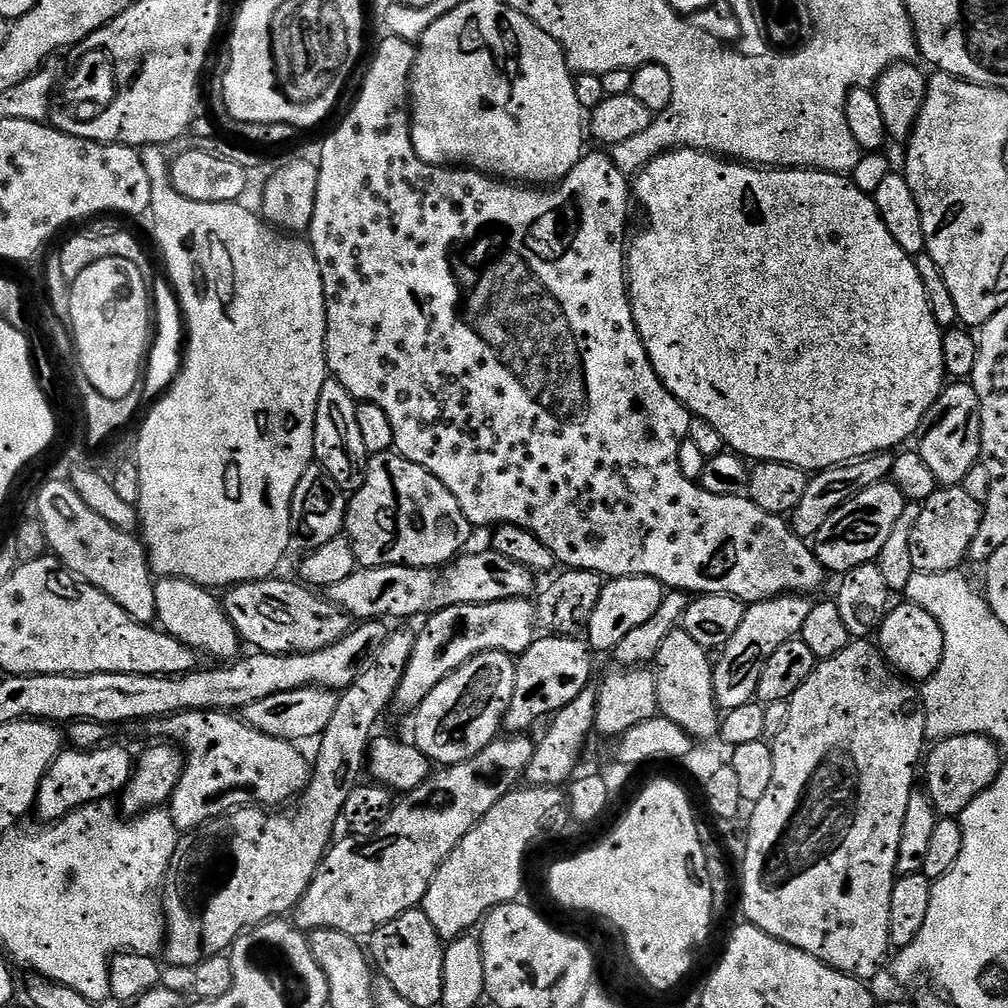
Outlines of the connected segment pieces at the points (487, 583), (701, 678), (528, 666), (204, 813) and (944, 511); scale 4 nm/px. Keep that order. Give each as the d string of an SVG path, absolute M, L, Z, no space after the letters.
M491 550L471 552L451 561L443 570L405 564L383 564L373 568L360 566L350 574L350 578L342 578L342 582L334 582L334 586L327 588L326 596L356 622L387 621L388 616L400 620L396 622L404 622L407 616L423 617L459 604L489 604L533 595L534 573L531 568L522 562L514 562L514 558L506 558L506 554Z
M677 630L669 634L666 642L662 642L662 650L658 650L654 661L659 715L665 716L670 722L678 722L697 741L708 740L711 736L715 737L719 733L722 719L714 694L714 678L712 677L714 664L711 659L708 661L708 656L710 656L709 649L694 642L694 638L690 638L688 632Z
M544 634L536 639L526 651L519 653L516 660L516 681L514 682L514 698L504 715L503 727L509 733L520 734L535 722L539 716L551 717L566 702L574 702L578 694L586 687L592 676L592 656L589 645L583 639L572 634Z
M228 710L178 712L159 721L161 737L182 746L186 753L184 773L170 801L172 821L181 833L187 834L212 820L255 802L260 806L276 806L279 800L299 797L308 787L310 760L299 752L295 743L254 730L239 715Z
M963 486L937 487L930 498L920 504L914 534L910 534L910 558L917 572L950 572L969 559L968 551L978 535L984 517L981 501L970 498Z

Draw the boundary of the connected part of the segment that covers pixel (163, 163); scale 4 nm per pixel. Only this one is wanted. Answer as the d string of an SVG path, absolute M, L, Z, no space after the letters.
M149 146L140 152L146 174L150 174L150 217L156 240L160 243L160 252L164 255L164 264L168 267L168 276L172 279L169 280L171 287L177 288L180 296L184 296L184 304L188 304L188 316L192 316L192 332L196 332L196 336L192 336L192 360L188 360L188 373L184 375L184 380L180 380L180 384L176 384L176 392L172 392L172 396L168 396L160 408L156 408L156 416L143 417L144 425L136 440L134 459L140 479L139 531L144 532L142 543L157 577L179 576L182 580L189 580L209 590L227 590L236 584L275 577L276 567L283 562L288 547L294 541L292 499L294 490L298 490L298 478L302 478L302 474L306 474L306 470L314 463L312 451L318 394L322 394L322 386L330 379L326 354L328 323L324 287L311 243L269 226L257 213L256 217L250 209L243 208L243 203L190 202L172 185L170 156L164 152L167 151L160 146Z

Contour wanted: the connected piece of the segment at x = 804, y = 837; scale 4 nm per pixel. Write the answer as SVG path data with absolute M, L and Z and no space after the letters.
M853 639L838 654L828 660L821 660L816 669L798 686L798 690L788 701L790 722L782 734L771 741L774 754L774 778L770 790L751 809L748 820L748 845L744 868L744 917L743 919L766 934L818 958L828 968L853 976L855 980L872 982L884 968L884 959L892 948L890 938L890 898L898 879L898 842L902 842L902 822L906 822L906 806L914 795L912 783L918 780L918 765L926 752L926 714L924 701L915 683L901 676L883 652L871 639Z

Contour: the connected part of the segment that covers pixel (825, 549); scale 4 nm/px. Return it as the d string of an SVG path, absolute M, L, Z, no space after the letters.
M890 480L876 483L848 499L822 524L812 544L813 552L825 571L843 574L879 559L907 503L900 488Z

